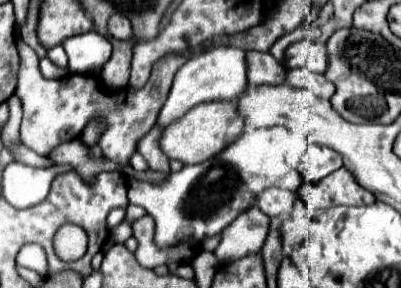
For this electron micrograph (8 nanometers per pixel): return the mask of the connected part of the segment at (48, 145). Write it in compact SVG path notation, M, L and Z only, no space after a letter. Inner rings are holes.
M18 39L18 53L20 53L20 73L18 73L18 87L16 95L22 101L22 143L36 151L38 155L48 157L54 147L58 147L64 141L78 139L84 127L92 121L98 119L104 123L104 131L98 137L98 147L102 149L104 157L126 167L130 163L130 157L136 153L138 141L154 127L156 117L168 97L168 91L172 87L172 79L186 63L188 53L176 55L166 55L152 67L152 75L146 81L142 89L108 89L102 85L98 77L92 75L80 75L80 73L68 73L62 79L44 79L40 69L38 69L38 57L36 53L22 41Z

